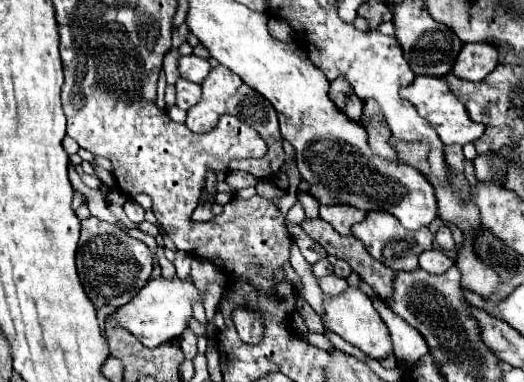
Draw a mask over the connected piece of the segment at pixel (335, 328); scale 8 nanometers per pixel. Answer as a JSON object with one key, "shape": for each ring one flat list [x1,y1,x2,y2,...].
{"shape":[[347,288,345,292,341,292,337,296,323,294,323,316,321,316,321,320,323,320,325,328,339,334,345,342,357,346,363,354,367,354,371,358,377,358,377,360,385,358,393,350,387,326,383,324,381,316,373,308,371,298,365,292,361,292,359,288]]}

